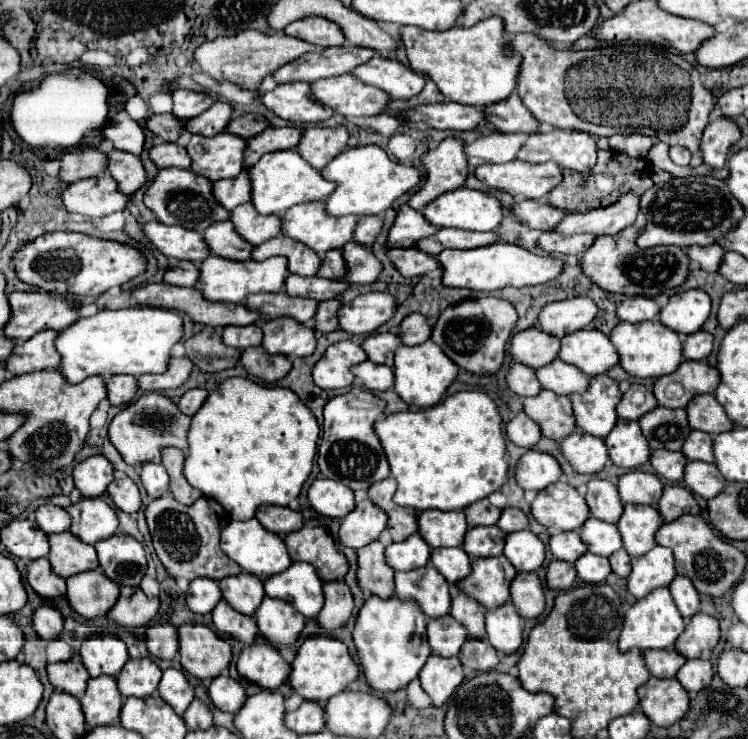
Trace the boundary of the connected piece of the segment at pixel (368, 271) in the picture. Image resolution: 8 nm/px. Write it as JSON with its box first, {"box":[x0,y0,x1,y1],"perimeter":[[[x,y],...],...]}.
{"box":[343,241,381,285],"perimeter":[[[353,241],[343,245],[343,259],[347,265],[345,283],[349,285],[367,285],[373,283],[381,273],[379,259],[371,253],[369,247],[355,245]]]}

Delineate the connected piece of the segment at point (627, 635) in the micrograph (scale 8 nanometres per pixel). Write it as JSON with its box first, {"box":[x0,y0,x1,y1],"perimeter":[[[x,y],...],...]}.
{"box":[619,589,685,653],"perimeter":[[[655,589],[655,593],[649,593],[647,597],[639,599],[629,613],[625,615],[623,621],[623,631],[621,631],[621,639],[619,639],[619,649],[625,653],[633,647],[639,649],[665,649],[665,647],[673,647],[677,637],[685,631],[685,623],[683,617],[669,593],[669,589]]]}

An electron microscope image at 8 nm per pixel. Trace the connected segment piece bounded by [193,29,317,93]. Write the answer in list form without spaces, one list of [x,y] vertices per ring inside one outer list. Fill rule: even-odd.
[[[245,29],[243,33],[235,33],[235,35],[227,35],[227,37],[217,37],[213,41],[207,41],[203,45],[199,45],[195,49],[193,61],[197,63],[197,67],[209,75],[211,79],[215,79],[217,83],[229,81],[233,85],[237,85],[239,89],[247,89],[251,93],[257,93],[261,89],[261,83],[267,75],[271,75],[275,69],[279,69],[281,65],[309,53],[315,51],[317,47],[301,41],[297,37],[289,37],[289,35],[265,35],[253,29]]]

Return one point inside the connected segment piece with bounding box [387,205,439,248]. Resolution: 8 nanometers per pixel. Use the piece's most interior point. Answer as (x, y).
(410, 226)

